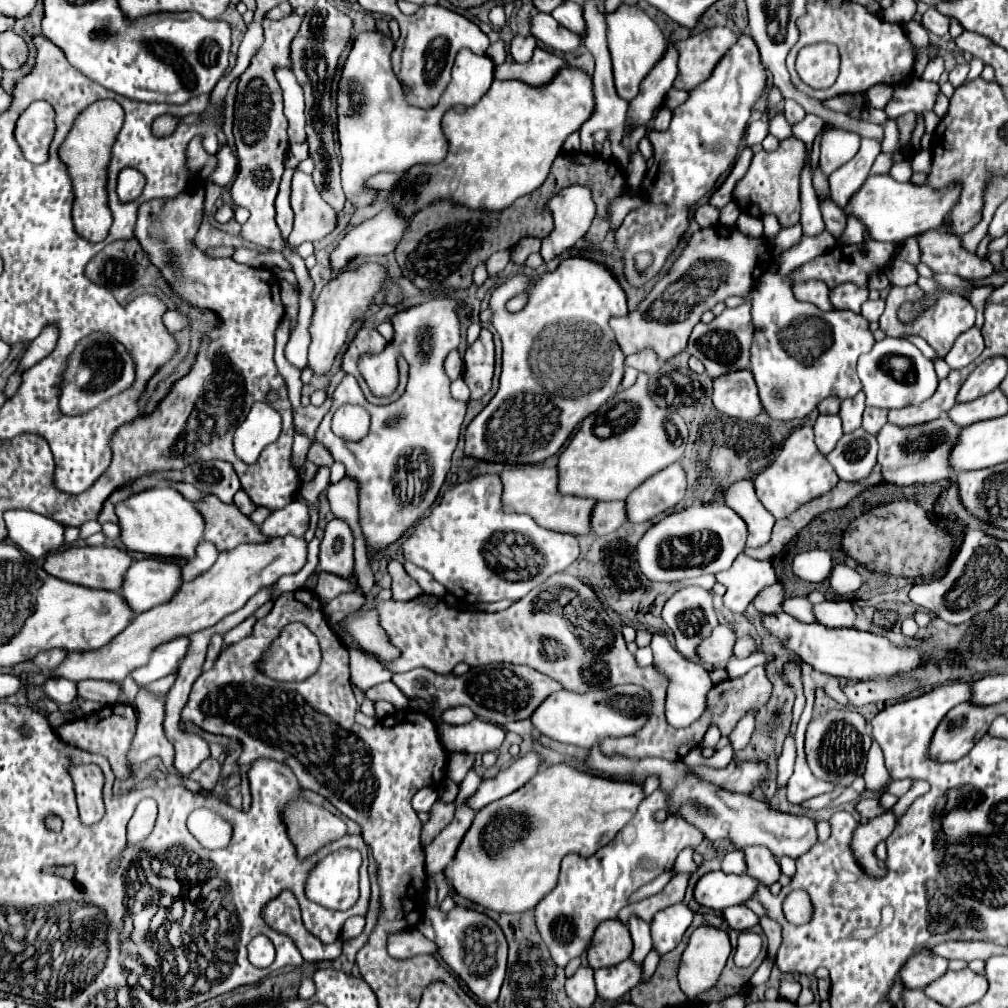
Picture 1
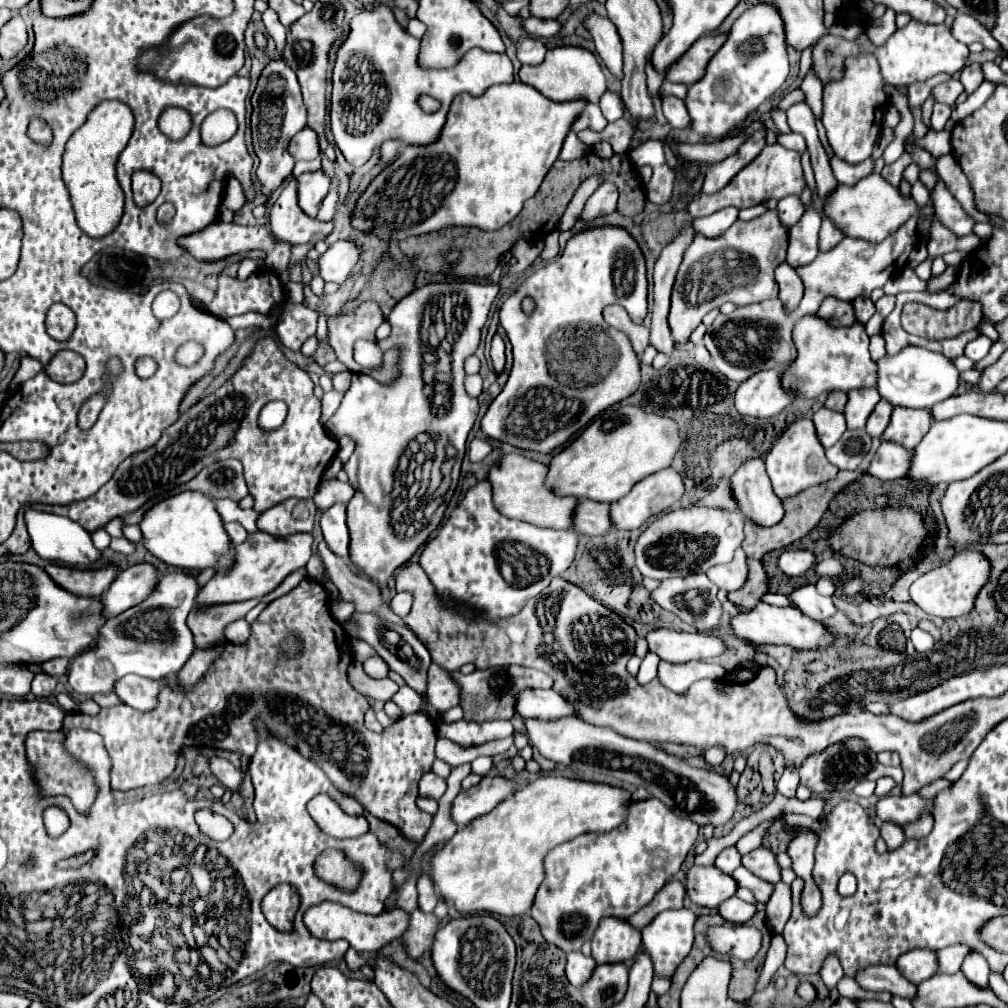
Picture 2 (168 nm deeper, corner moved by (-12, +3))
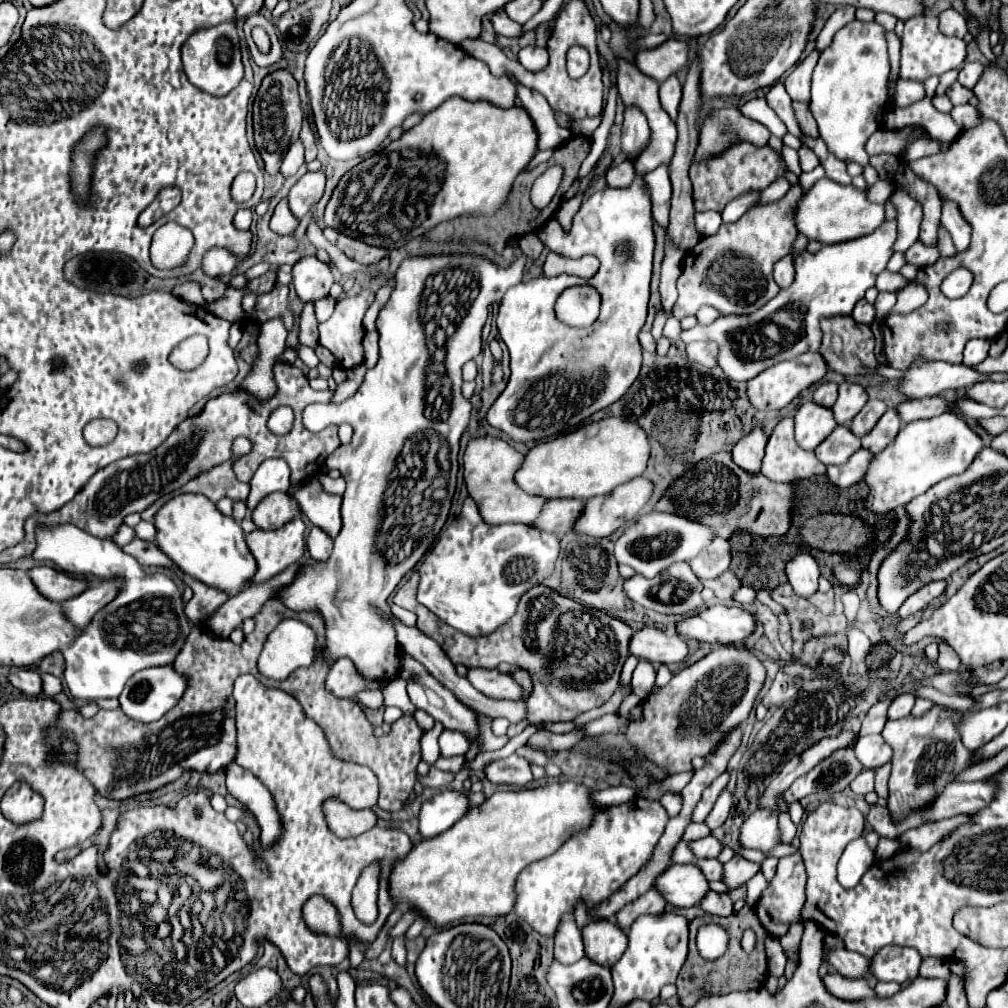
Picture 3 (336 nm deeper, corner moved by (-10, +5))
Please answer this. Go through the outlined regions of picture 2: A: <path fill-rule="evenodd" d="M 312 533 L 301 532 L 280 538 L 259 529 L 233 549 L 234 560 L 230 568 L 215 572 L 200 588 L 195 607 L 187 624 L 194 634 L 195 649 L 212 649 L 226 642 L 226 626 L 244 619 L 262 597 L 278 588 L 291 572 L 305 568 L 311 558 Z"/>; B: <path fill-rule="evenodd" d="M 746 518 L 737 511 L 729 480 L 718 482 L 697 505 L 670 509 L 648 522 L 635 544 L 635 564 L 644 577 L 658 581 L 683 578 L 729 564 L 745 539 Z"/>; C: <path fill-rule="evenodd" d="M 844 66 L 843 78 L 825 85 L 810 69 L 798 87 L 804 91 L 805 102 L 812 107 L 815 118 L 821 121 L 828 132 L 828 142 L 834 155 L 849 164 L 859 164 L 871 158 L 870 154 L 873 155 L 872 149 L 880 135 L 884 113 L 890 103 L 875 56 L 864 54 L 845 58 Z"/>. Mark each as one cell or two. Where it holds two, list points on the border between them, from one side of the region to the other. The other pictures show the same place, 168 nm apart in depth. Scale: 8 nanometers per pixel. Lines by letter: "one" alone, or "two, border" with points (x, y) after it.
A: two, border (259, 599), (254, 597), (242, 601), (212, 605), (210, 607), (195, 607)
B: two, border (697, 505), (716, 506), (736, 511)
C: two, border (823, 85), (822, 103), (821, 121)

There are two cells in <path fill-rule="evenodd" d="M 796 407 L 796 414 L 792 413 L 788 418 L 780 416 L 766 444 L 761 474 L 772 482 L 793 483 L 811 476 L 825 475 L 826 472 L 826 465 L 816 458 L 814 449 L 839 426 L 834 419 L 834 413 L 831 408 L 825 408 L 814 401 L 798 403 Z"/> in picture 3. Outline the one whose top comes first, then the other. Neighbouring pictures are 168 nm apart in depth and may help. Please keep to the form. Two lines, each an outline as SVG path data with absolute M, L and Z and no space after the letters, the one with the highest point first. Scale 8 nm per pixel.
M809 401L796 406L794 420L795 440L803 450L814 451L820 442L836 429L836 419L831 408L825 408L817 402Z
M780 416L766 444L761 474L776 483L793 483L815 475L825 475L826 465L816 458L814 451L798 446L794 434L794 420Z

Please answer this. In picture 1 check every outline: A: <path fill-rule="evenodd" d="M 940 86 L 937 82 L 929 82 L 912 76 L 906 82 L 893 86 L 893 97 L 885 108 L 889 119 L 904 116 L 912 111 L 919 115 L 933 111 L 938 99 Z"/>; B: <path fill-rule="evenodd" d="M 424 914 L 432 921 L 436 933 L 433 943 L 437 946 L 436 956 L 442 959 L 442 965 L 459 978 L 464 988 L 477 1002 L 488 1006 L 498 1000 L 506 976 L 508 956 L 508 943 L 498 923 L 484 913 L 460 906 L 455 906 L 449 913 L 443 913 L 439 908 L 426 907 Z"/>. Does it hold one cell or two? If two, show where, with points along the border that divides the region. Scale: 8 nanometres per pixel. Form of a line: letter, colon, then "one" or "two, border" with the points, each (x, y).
A: one
B: one

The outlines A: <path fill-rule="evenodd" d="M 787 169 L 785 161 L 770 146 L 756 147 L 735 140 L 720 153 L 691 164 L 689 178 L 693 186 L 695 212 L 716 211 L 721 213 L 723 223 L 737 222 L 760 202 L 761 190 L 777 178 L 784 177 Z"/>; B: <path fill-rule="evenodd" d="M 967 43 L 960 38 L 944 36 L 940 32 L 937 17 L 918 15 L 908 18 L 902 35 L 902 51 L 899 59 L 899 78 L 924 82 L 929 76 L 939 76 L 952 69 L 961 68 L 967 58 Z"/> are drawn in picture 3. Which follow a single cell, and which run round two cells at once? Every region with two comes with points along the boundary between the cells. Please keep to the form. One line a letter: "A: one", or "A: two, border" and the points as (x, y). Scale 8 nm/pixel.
A: two, border (760, 190), (748, 189), (740, 193), (721, 212)
B: one

